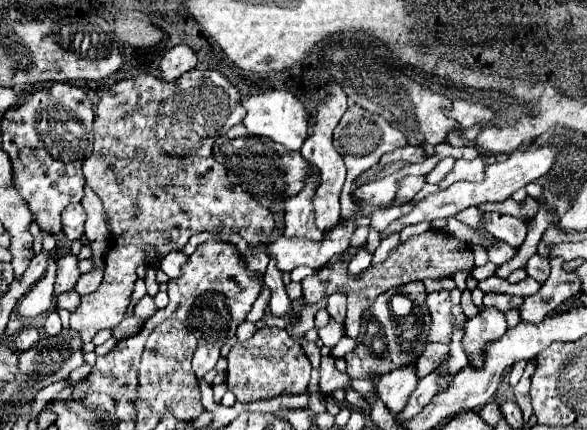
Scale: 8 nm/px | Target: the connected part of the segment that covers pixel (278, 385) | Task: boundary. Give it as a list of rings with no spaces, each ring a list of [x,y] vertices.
[[[262,328],[248,342],[234,342],[227,361],[227,386],[238,402],[252,402],[276,394],[304,394],[312,370],[300,342],[292,340],[282,328]]]

